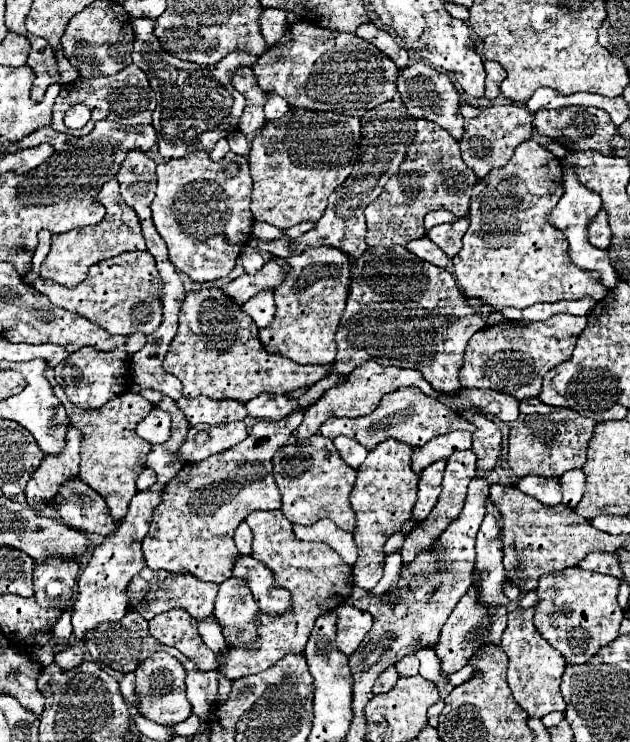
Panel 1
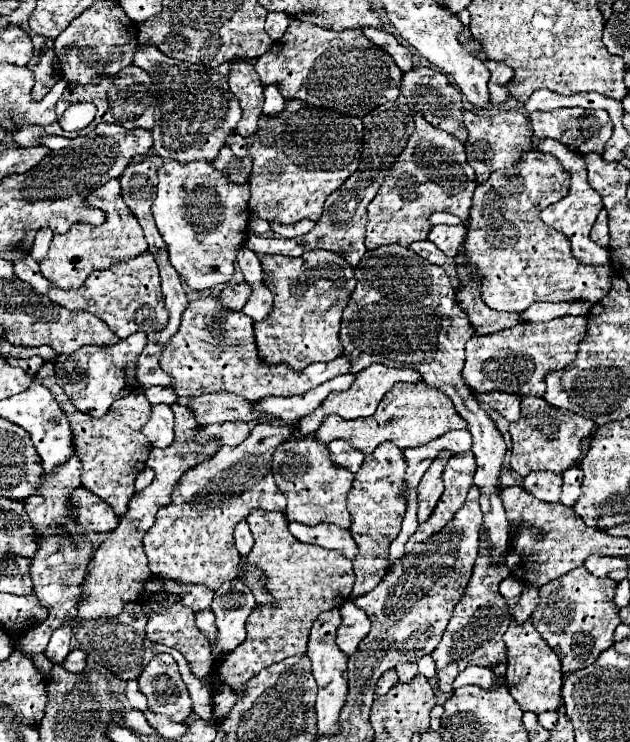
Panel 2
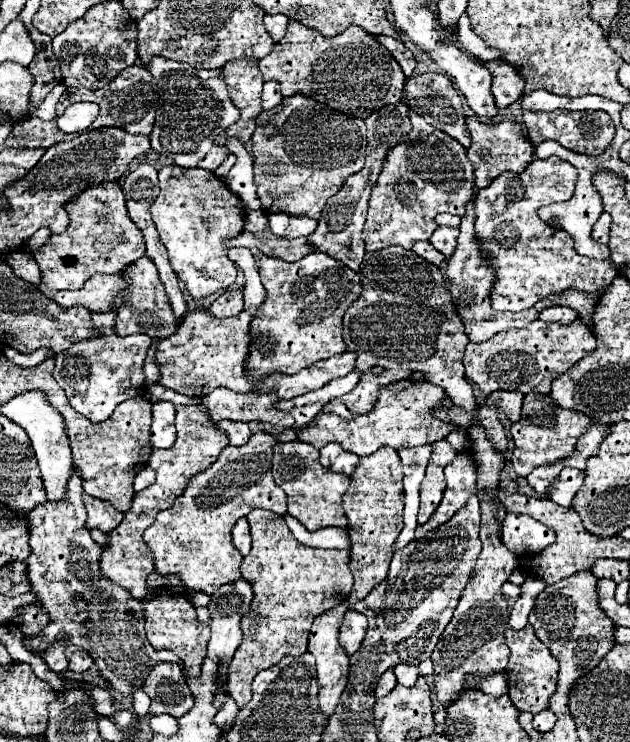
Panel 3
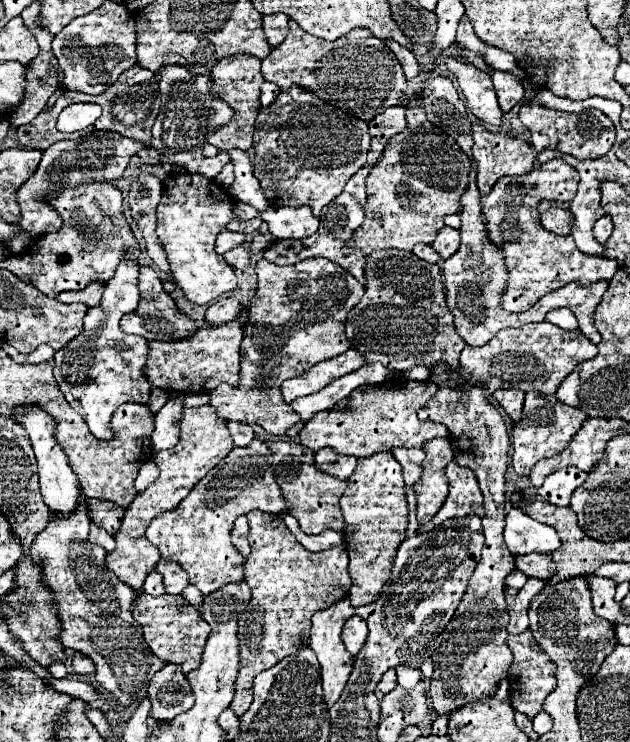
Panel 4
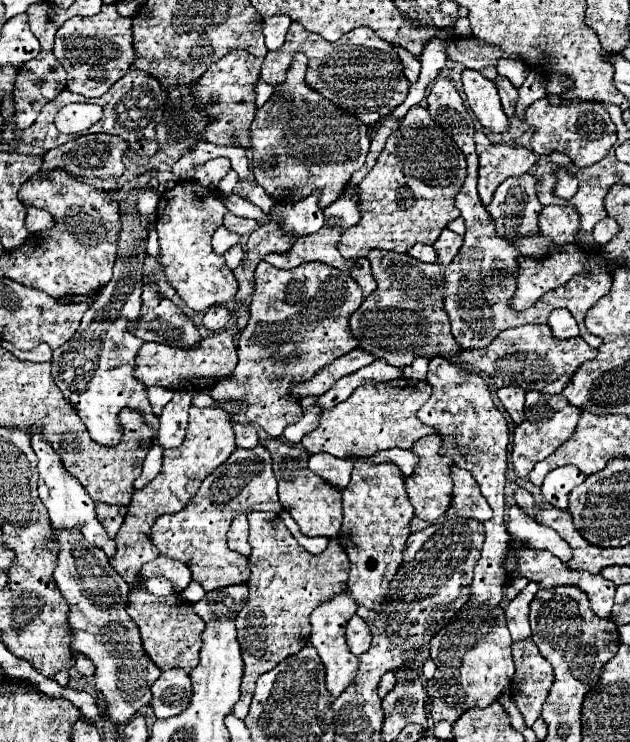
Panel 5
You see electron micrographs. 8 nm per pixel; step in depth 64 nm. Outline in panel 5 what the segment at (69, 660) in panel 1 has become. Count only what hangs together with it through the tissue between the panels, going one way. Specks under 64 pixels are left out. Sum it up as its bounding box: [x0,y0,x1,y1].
[76,654,94,676]

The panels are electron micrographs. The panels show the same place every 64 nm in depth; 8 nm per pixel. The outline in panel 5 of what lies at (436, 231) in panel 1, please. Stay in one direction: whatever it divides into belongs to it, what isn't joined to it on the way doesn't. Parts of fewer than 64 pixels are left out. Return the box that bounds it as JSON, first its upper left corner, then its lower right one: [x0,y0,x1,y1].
[434,228,462,266]

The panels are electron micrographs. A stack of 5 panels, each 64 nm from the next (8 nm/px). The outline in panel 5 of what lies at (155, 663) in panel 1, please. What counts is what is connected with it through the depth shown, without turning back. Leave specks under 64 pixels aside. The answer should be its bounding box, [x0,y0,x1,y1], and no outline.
[152,668,192,718]

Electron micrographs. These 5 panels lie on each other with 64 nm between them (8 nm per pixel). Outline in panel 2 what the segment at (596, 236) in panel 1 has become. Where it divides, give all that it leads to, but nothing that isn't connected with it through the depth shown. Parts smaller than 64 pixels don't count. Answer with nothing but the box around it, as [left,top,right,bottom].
[590,210,608,246]

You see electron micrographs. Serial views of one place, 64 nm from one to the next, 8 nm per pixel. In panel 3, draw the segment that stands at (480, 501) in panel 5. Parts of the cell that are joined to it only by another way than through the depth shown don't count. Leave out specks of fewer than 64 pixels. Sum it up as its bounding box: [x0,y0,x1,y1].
[416,454,476,538]

